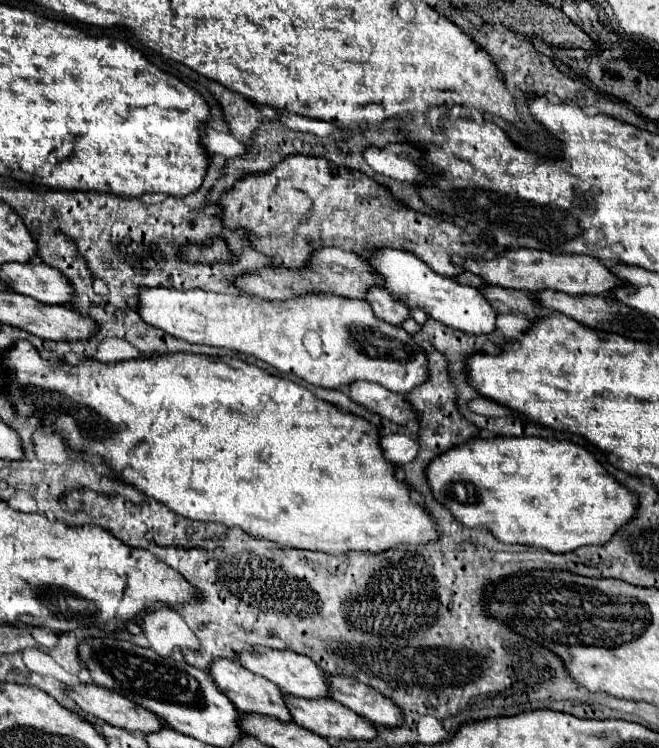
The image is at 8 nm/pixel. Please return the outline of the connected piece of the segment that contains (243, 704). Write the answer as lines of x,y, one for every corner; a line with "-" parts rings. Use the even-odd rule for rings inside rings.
216,659
210,663
208,667
208,675
214,679
216,687
236,705
236,709
240,709
242,713
262,713
262,715
272,715
280,721
290,721
288,719
288,709
284,707
284,695
280,693
280,689
270,683
268,679
250,673
248,669
240,667
238,663
234,663
232,659

